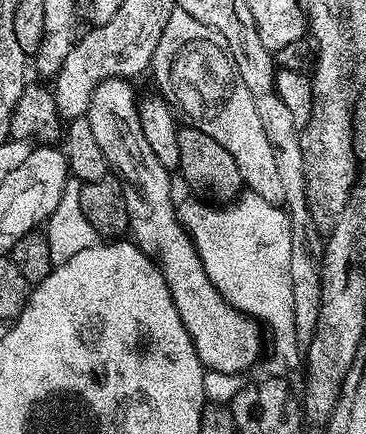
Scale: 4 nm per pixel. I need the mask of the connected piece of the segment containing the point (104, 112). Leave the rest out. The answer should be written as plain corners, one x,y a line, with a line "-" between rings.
125,77
103,80
91,96
88,113
92,136
96,136
100,152
104,152
111,171
129,187
126,190
126,207
132,241
158,263
176,304
176,312
180,312
184,320
184,328
203,367
216,374
245,375
245,370
258,357
263,357
263,327
241,310
235,310
215,288
190,231
179,222
174,186
170,183
171,171
163,162
162,155
148,144
148,136
144,136
140,98
134,95
133,84

